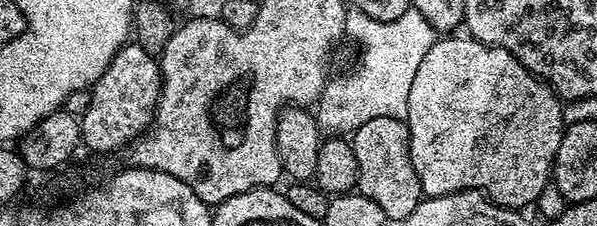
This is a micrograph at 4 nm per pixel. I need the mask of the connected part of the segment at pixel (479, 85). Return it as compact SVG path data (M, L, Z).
M441 36L427 48L427 56L419 60L419 68L415 71L415 80L411 80L411 92L407 92L407 112L409 113L407 125L409 128L409 155L411 164L419 176L422 195L438 198L444 194L460 194L463 190L476 190L485 195L491 202L499 206L510 208L532 207L543 188L550 185L553 161L559 152L561 136L567 123L563 117L563 102L554 94L547 83L536 78L530 70L511 52L498 46L488 46L478 42L472 36L455 38L457 36Z

